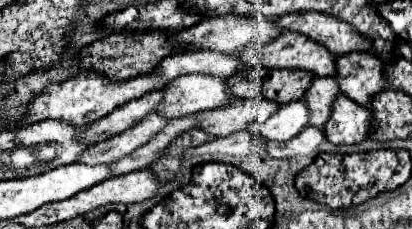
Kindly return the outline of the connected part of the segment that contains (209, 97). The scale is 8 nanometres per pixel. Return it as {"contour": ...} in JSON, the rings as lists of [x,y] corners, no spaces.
{"contour":[[[183,75],[179,79],[173,79],[167,83],[163,95],[165,97],[155,113],[163,113],[163,117],[169,119],[217,109],[233,99],[229,95],[225,79],[209,75]]]}

